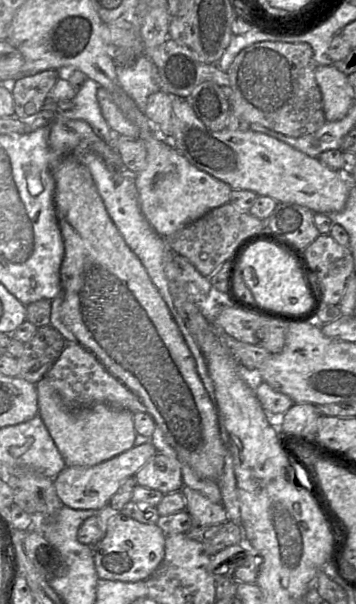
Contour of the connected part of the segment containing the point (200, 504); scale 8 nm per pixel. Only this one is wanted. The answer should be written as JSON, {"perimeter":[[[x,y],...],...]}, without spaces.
{"perimeter":[[[183,486],[185,510],[192,518],[194,527],[212,526],[228,520],[227,512],[220,503],[213,503],[200,492]]]}

